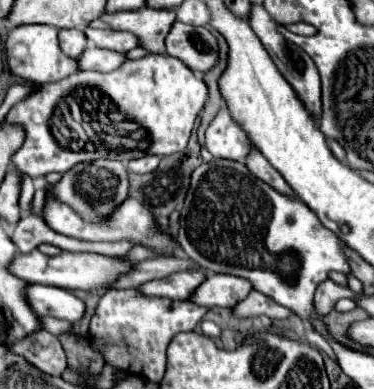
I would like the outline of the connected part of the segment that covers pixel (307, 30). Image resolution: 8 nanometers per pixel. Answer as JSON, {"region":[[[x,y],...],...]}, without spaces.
{"region":[[[304,22],[290,24],[290,25],[286,26],[286,28],[287,28],[287,30],[289,30],[295,34],[298,34],[301,36],[306,36],[306,37],[312,36],[317,33],[317,29],[314,26],[304,23]]]}

